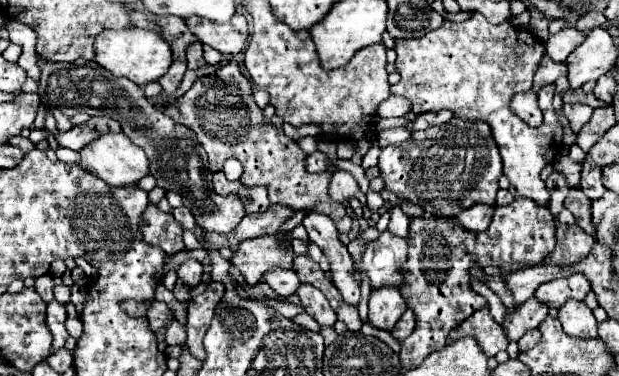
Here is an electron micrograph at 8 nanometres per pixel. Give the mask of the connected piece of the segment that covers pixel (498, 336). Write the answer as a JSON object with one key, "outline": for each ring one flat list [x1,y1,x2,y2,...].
{"outline":[[482,307,482,309,474,311,466,321,462,321,456,329,452,329,448,335,448,343,458,341,460,337,466,337,466,335,476,337,482,351,488,357,494,357,498,351,506,349,510,343,502,325,492,319,490,307]]}

